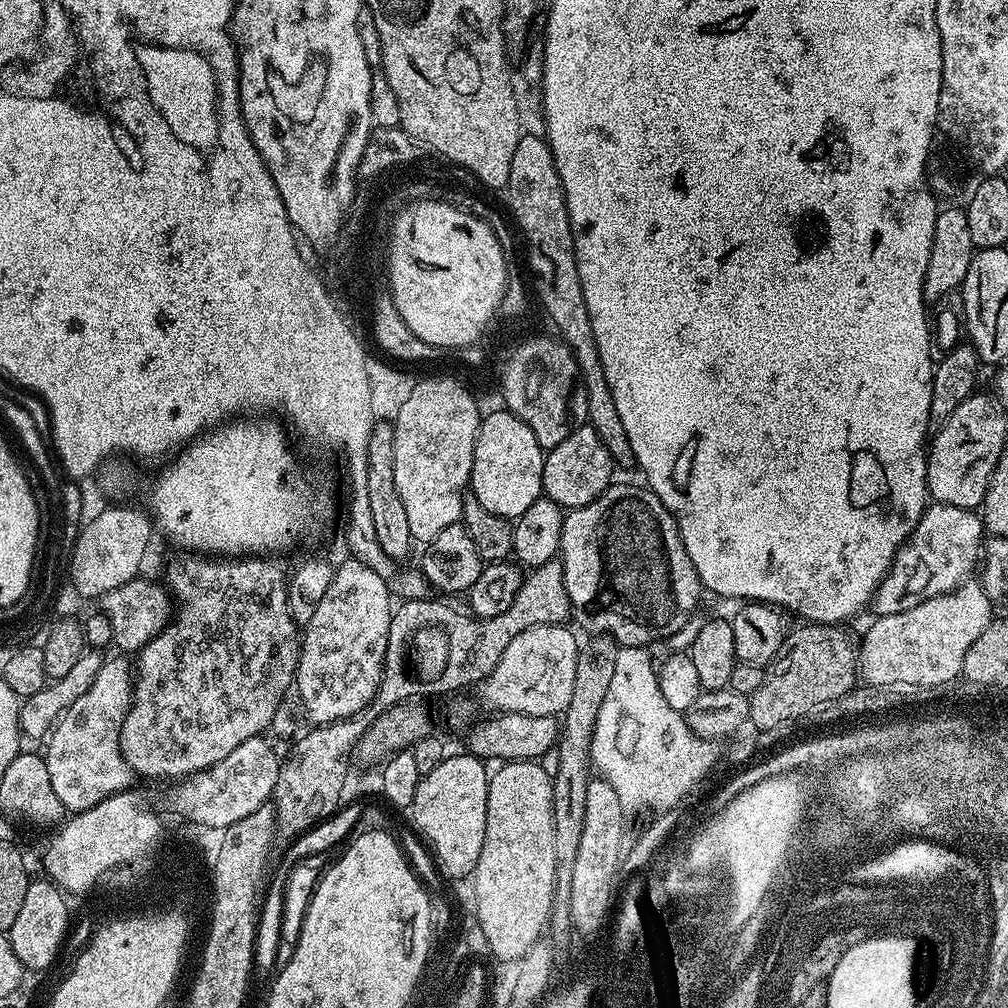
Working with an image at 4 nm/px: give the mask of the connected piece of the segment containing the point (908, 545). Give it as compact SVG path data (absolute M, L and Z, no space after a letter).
M929 503L916 529L896 551L891 570L885 574L872 595L871 611L874 610L877 617L902 614L925 599L955 591L973 575L972 567L975 569L981 559L985 540L983 519L973 509Z

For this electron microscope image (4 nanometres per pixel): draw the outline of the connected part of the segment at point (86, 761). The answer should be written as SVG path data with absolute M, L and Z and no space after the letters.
M116 654L116 657L105 659L100 667L98 678L90 682L90 690L82 694L70 705L56 722L47 737L48 752L44 756L46 770L50 770L50 786L54 786L54 794L58 794L58 802L69 813L85 812L90 810L98 802L106 797L113 796L119 792L127 792L133 787L134 773L130 765L124 760L120 749L120 731L122 722L132 705L132 685L134 683L134 668L131 663L124 660L125 657Z

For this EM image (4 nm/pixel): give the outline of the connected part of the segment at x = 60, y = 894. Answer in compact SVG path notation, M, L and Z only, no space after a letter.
M33 879L26 890L26 898L22 898L22 906L18 910L18 918L14 918L14 926L6 934L11 942L14 954L17 955L23 967L40 972L48 968L56 960L56 955L62 952L62 945L70 931L68 922L68 904L65 893L57 888L51 880Z

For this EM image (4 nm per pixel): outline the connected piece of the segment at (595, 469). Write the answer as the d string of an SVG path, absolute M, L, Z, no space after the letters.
M584 422L574 427L558 446L546 452L543 495L565 510L581 508L594 502L594 498L601 496L613 483L612 468L614 461L606 446L602 446L602 438L598 438L591 424Z

